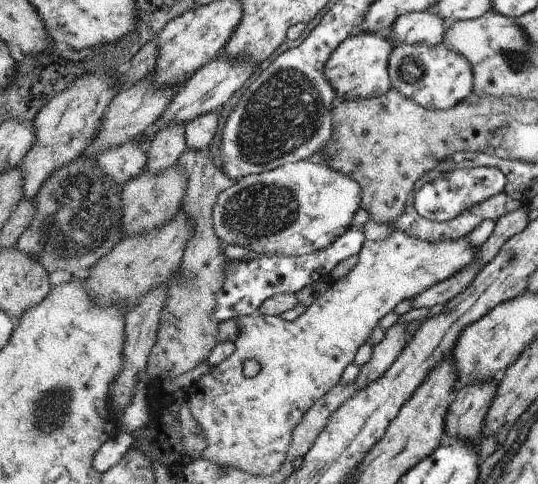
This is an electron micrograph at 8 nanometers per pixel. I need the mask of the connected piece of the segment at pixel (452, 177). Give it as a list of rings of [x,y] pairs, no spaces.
[[[498,168],[458,169],[452,173],[442,173],[433,183],[427,183],[418,192],[413,193],[416,194],[414,203],[422,217],[435,222],[445,222],[504,191],[505,185],[506,176]]]

